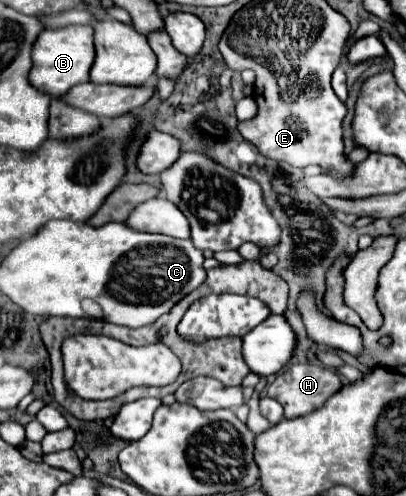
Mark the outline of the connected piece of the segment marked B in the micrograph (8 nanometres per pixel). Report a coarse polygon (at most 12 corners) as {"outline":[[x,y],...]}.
{"outline":[[92,25],[44,29],[30,85],[52,97],[88,81]]}

